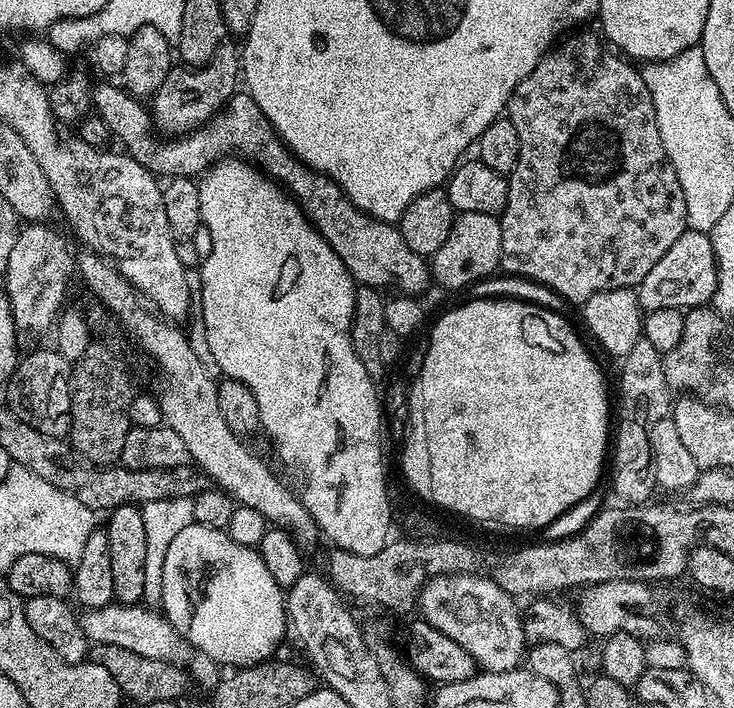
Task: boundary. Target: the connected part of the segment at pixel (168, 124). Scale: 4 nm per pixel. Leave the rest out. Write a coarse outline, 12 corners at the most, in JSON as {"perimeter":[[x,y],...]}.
{"perimeter":[[242,52],[176,66],[150,97],[157,133],[185,136],[238,91]]}

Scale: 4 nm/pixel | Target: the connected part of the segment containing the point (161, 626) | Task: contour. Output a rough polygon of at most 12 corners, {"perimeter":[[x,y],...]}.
{"perimeter":[[113,602],[79,619],[93,645],[183,665],[188,641],[148,606]]}

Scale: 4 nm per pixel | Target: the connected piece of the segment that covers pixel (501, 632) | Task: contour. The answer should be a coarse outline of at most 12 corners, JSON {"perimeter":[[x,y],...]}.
{"perimeter":[[482,574],[433,576],[418,612],[485,672],[526,656],[521,605]]}

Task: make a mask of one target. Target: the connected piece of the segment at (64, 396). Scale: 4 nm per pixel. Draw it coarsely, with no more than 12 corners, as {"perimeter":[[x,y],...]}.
{"perimeter":[[55,347],[21,359],[6,406],[26,426],[68,436],[72,364]]}

